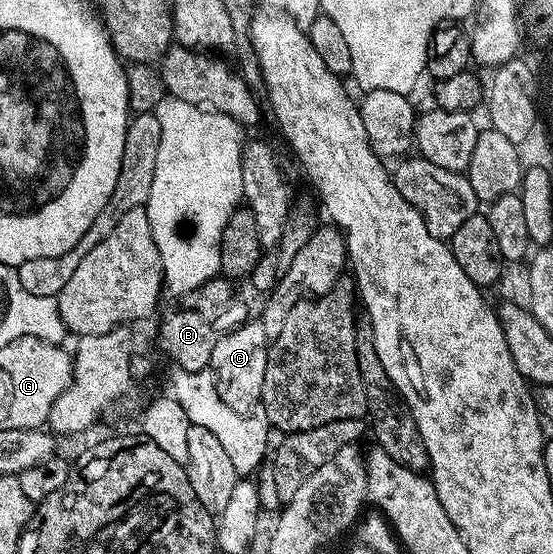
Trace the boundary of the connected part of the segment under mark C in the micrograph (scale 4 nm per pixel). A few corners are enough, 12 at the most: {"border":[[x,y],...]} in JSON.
{"border":[[259,321],[215,345],[209,367],[223,405],[260,404],[270,342]]}

